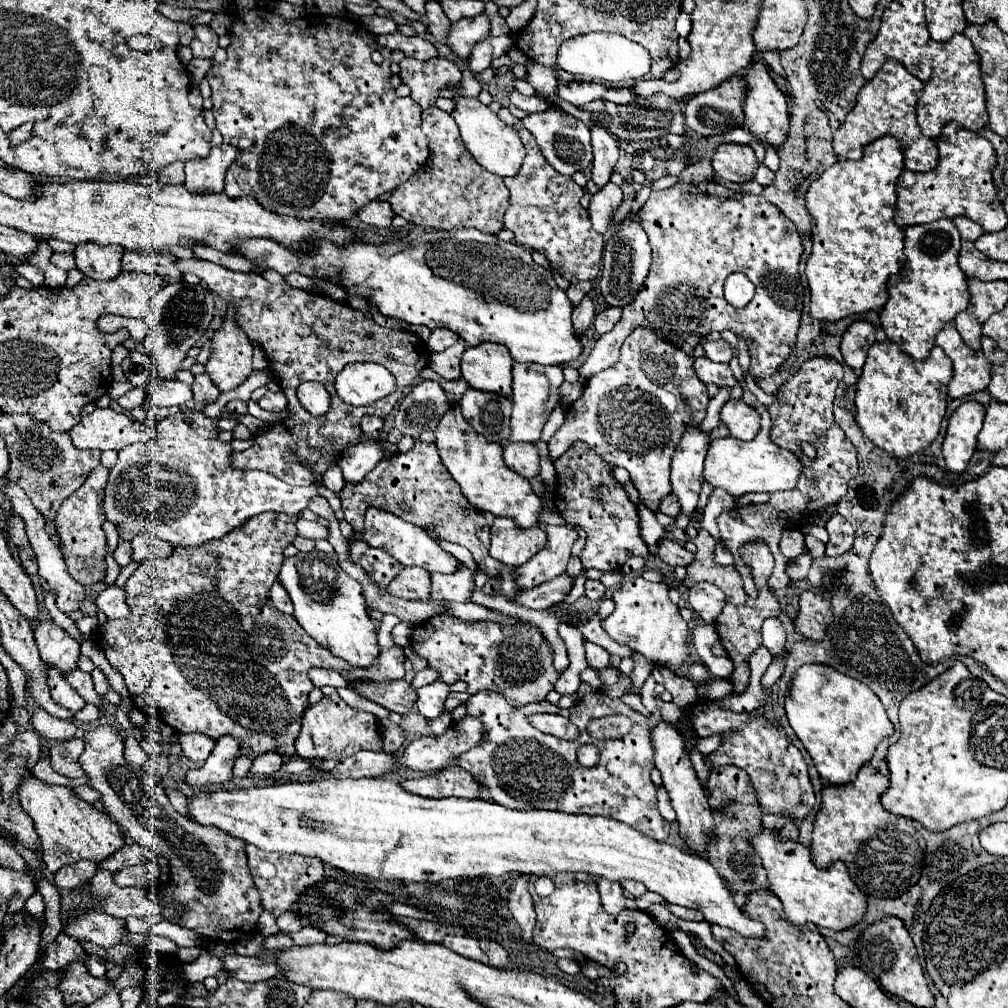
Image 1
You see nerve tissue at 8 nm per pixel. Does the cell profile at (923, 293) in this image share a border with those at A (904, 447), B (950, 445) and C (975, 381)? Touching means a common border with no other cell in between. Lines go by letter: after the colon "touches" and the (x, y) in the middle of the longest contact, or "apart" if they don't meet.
A: touches (908, 353)
B: apart
C: touches (941, 329)

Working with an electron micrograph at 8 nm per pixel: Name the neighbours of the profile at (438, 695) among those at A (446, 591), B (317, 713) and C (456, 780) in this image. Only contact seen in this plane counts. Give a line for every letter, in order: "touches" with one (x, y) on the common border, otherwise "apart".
A: apart
B: apart
C: apart

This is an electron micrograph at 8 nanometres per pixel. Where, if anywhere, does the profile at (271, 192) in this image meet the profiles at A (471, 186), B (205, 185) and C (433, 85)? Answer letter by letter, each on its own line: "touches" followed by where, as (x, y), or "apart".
A: touches (428, 155)
B: touches (231, 164)
C: touches (416, 102)

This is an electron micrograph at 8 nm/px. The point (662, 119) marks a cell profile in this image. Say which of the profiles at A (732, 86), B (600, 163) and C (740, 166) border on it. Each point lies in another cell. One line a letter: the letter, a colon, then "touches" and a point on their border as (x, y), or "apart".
A: touches (684, 117)
B: touches (609, 131)
C: apart

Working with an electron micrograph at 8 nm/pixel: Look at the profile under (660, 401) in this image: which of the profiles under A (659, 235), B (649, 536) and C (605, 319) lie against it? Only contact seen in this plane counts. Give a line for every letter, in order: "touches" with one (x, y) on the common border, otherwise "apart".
A: touches (627, 337)
B: touches (649, 508)
C: apart

